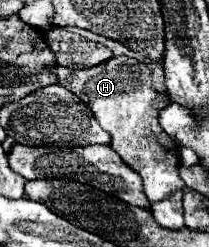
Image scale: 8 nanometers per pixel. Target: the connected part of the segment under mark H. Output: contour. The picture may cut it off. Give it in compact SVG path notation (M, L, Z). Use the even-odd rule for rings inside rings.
M113 57L107 63L101 63L101 65L89 67L89 69L69 69L69 67L55 65L55 75L59 79L59 85L67 87L67 91L77 95L83 103L87 103L87 107L97 117L99 125L111 135L113 151L119 153L119 157L143 177L145 195L151 203L157 203L157 201L169 197L177 189L185 189L183 181L179 177L179 153L177 153L179 147L169 135L163 133L163 129L157 121L159 109L155 109L153 103L159 97L159 93L151 85L151 71L147 65L137 63L135 59L127 59L127 57Z

